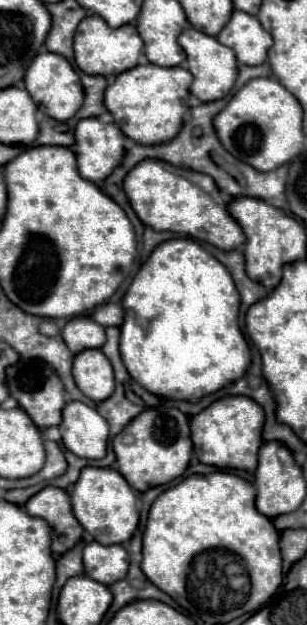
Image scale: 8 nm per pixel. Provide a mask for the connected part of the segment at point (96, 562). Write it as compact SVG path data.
M93 541L83 549L83 563L87 577L93 577L103 585L111 585L127 575L129 555L121 545L105 547Z

